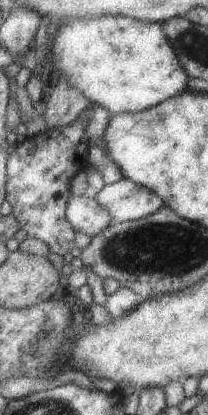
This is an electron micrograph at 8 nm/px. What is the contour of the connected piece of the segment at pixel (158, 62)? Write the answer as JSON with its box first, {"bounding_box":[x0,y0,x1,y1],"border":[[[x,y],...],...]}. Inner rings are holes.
{"bounding_box":[51,17,189,115],"border":[[[130,17],[70,19],[56,31],[51,66],[110,115],[146,111],[189,89],[188,73],[162,27],[162,21],[144,23]]]}

